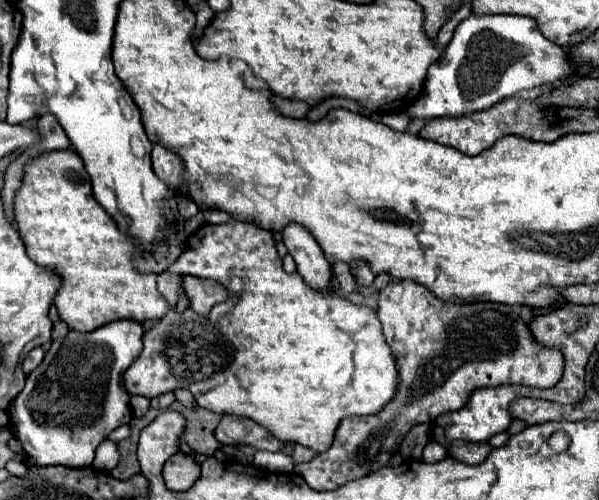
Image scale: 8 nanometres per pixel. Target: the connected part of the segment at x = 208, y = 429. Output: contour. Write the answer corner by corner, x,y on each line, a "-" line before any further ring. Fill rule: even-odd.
174,403
172,409
178,409
182,415
186,415
186,431
182,433
182,443
186,443
194,453
212,455
220,447
214,437
214,429
220,423
222,415
216,415
202,407
190,411
180,403

